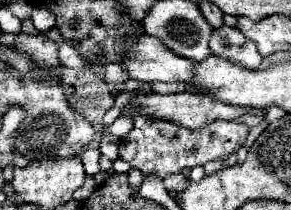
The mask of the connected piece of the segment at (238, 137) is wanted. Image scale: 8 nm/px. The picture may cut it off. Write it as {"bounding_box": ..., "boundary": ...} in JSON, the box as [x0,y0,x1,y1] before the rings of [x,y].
{"bounding_box":[119,114,249,176],"boundary":[[[133,114],[135,128],[119,142],[119,158],[127,160],[133,168],[139,168],[143,174],[155,172],[159,176],[179,174],[183,168],[203,166],[209,160],[227,158],[231,152],[245,142],[249,126],[237,122],[215,122],[199,132],[191,132],[177,124],[167,124],[163,120],[151,120],[139,114]]]}

